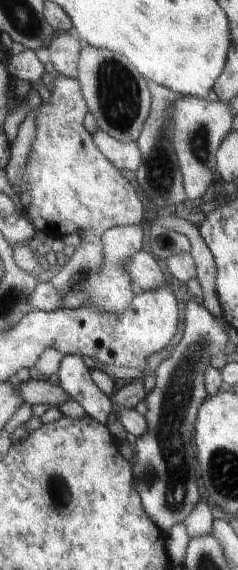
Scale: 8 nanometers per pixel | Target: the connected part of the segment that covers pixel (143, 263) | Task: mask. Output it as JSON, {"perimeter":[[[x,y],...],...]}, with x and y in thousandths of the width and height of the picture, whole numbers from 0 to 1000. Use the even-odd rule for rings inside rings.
{"perimeter":[[[622,439],[576,444],[534,467],[571,518],[697,498],[697,486],[672,461],[639,444],[622,444]]]}

